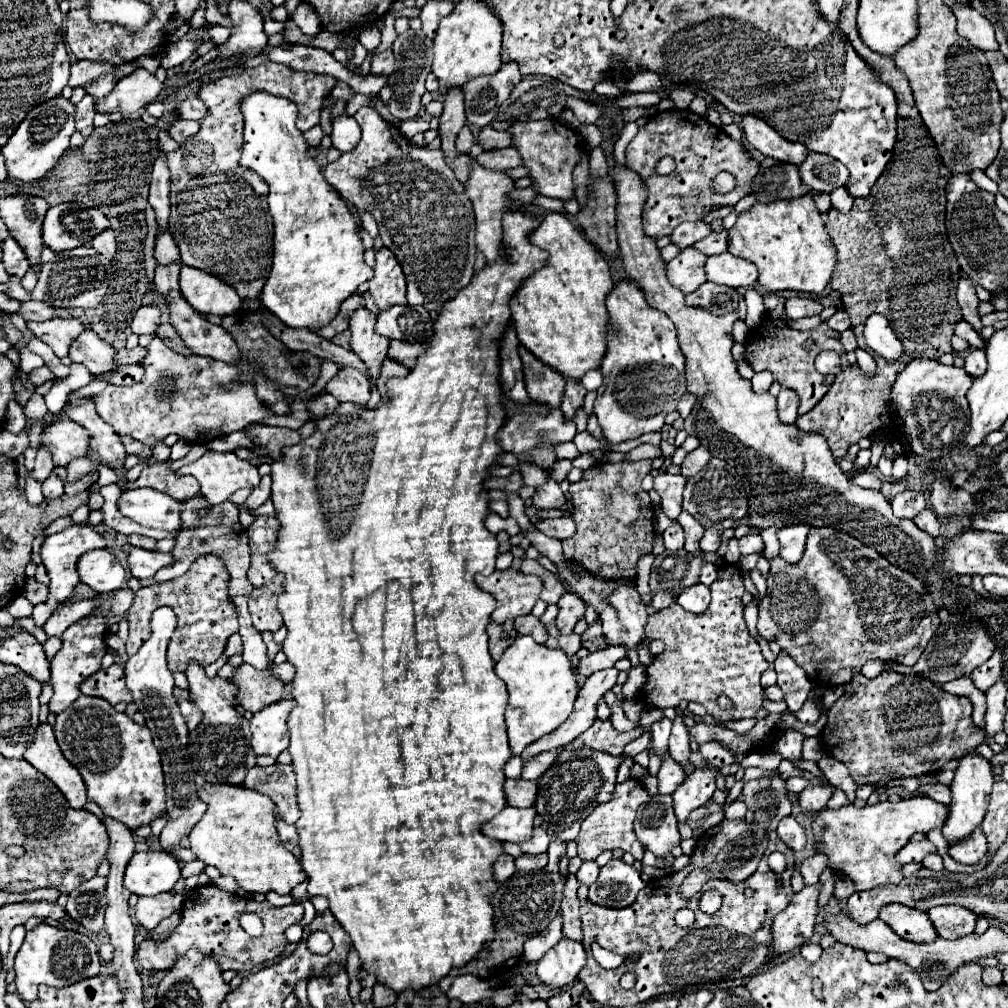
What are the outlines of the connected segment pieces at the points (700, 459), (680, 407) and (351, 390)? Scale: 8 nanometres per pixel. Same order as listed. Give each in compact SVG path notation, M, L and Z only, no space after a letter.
M699 446L697 450L693 450L693 452L689 452L689 454L685 456L685 460L683 460L683 464L681 464L681 474L683 474L685 478L691 478L691 476L695 476L709 460L711 460L711 454L707 452L707 448Z
M685 392L685 396L681 396L681 400L679 400L679 404L677 404L677 412L679 412L681 416L689 416L691 408L695 406L695 402L697 402L697 396L691 394L691 392Z
M345 368L345 370L339 370L333 376L333 380L327 382L325 392L333 394L339 402L355 402L365 406L369 400L369 388L371 388L369 378L363 372Z

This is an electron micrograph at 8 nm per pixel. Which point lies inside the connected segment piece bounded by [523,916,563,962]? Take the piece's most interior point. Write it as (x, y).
(536, 946)

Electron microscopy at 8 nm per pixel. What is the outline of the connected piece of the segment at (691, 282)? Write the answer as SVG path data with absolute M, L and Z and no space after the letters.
M695 248L681 250L669 264L667 264L667 280L679 288L683 294L695 292L707 278L705 278L705 260L707 256Z

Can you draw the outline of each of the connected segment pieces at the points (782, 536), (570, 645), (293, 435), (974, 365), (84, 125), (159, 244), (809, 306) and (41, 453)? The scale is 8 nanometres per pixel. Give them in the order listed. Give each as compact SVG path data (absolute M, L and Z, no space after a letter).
M795 524L795 526L785 526L777 532L777 538L781 544L779 556L783 560L787 560L789 564L797 564L801 560L809 528L811 526L807 526L807 524Z
M559 634L557 638L549 638L549 640L545 642L545 646L549 646L549 648L559 648L559 650L567 652L567 656L573 656L573 654L581 648L581 638L579 638L579 634L567 634L567 636Z
M315 418L309 420L303 428L299 430L289 430L289 428L271 428L271 426L249 426L249 434L255 438L259 446L263 446L273 460L281 458L281 448L299 444L301 440L309 438L315 430Z
M969 350L969 354L965 356L965 372L971 376L971 378L977 378L977 376L983 376L983 372L987 370L987 360L985 360L985 350Z
M85 96L79 104L75 104L75 128L85 138L93 132L93 116L95 116L95 100L93 96Z
M157 228L157 232L155 232L155 258L159 264L171 264L171 262L181 260L179 248L177 248L169 228L165 228L165 230Z
M789 298L785 304L785 314L791 320L799 320L799 318L807 318L807 316L817 316L821 314L823 306L811 298Z
M39 448L37 450L37 458L35 458L35 466L33 466L33 478L37 482L47 480L47 476L51 476L53 472L53 462L51 462L51 452L47 448Z

